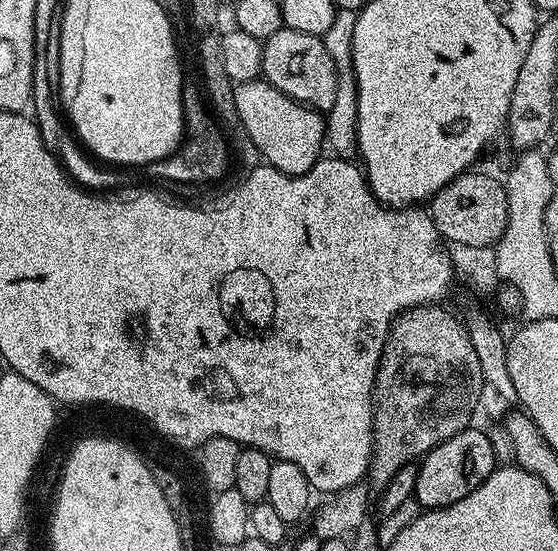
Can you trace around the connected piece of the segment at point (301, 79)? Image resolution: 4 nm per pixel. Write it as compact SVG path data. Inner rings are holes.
M283 29L276 32L276 36L268 36L262 43L262 72L261 77L270 82L284 96L296 100L305 106L311 106L313 110L325 112L332 108L336 100L336 64L332 56L328 56L328 48L322 43L321 38L312 36L308 32L296 32L295 30Z

